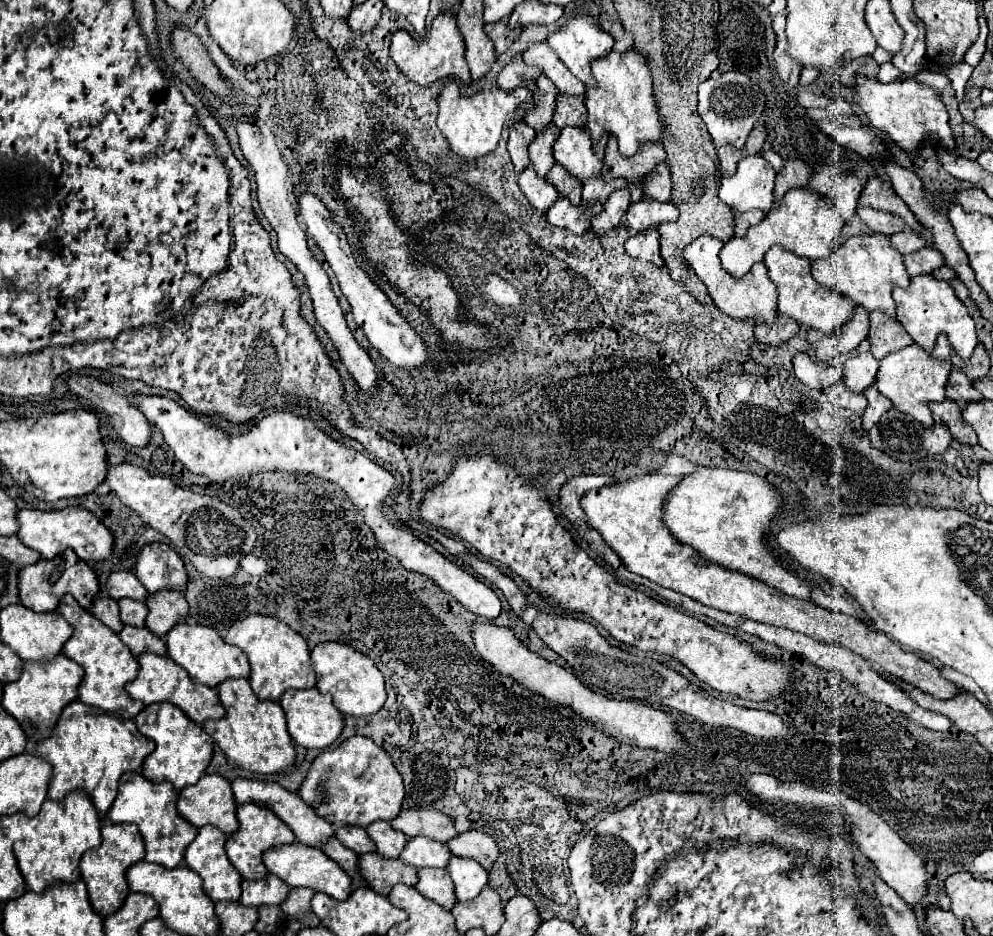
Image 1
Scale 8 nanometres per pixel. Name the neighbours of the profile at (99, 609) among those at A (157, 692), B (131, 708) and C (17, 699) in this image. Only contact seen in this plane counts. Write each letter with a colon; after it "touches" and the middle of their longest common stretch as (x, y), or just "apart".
A: apart
B: touches (103, 622)
C: apart

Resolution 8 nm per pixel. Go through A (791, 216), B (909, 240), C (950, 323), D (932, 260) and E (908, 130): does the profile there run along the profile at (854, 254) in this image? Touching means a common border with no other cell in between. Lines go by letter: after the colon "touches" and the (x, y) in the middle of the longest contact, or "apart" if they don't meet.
A: touches (828, 254)
B: touches (893, 247)
C: touches (893, 297)
D: touches (905, 266)
E: apart

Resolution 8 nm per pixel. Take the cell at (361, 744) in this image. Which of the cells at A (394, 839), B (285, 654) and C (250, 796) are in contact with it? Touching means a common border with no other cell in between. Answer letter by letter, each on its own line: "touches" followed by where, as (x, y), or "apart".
A: touches (377, 820)
B: apart
C: touches (315, 811)

